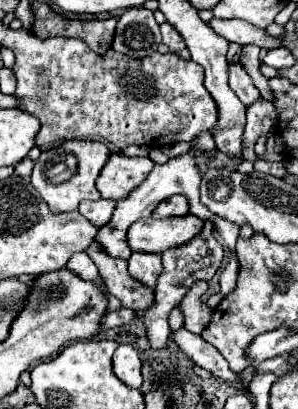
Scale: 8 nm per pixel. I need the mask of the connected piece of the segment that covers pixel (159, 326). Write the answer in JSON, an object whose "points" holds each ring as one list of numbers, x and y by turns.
{"points":[[204,220,204,228,198,236,194,236,194,240,190,240,190,244,182,246,182,248,170,248,162,254,162,264,164,264,164,270,162,274,158,276,158,284,156,284,156,290,154,290,154,304,146,310,140,312,142,316,142,324,148,332,148,342,150,342,150,348,152,350,162,350,166,348,166,342,168,342,168,336,170,336,170,326,168,326,168,314,174,306,178,306,178,302,182,300,182,296,188,292,188,288,198,282,198,280,210,280,220,264,222,264,222,256,224,256,224,250,220,246,220,242,214,238,214,224,210,220]]}

